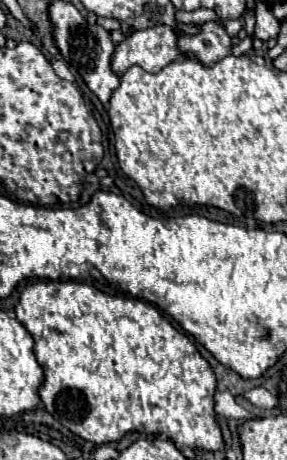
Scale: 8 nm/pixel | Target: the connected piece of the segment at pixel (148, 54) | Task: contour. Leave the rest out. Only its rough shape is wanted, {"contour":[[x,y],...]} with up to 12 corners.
{"contour":[[159,24],[137,30],[117,44],[111,68],[159,72],[185,56],[179,32],[197,24]]}

